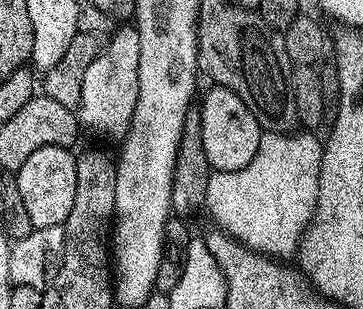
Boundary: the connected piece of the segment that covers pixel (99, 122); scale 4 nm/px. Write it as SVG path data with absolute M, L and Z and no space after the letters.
M117 26L105 42L104 50L94 57L90 69L86 69L86 77L82 77L82 101L78 118L87 130L89 127L96 135L109 135L115 141L120 141L132 125L134 109L138 105L139 44L135 26Z

